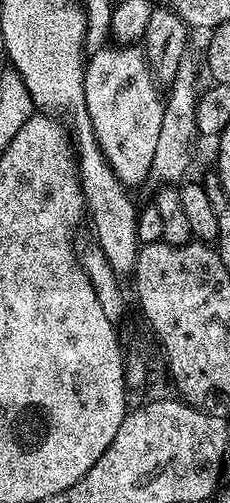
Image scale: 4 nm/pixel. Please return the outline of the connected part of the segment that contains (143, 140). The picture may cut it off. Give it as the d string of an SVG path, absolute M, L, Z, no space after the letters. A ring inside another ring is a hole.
M104 45L90 52L83 72L85 105L97 145L116 178L128 189L147 183L161 130L164 96L139 45Z

